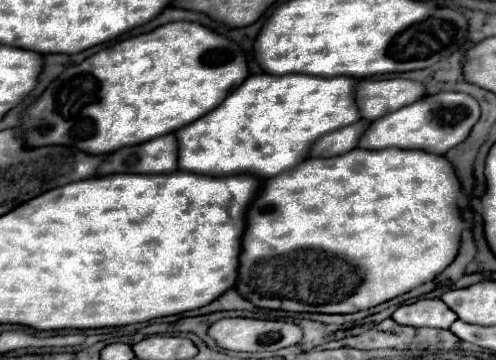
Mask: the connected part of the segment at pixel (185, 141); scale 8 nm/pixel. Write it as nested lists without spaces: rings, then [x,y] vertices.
[[[252,74],[246,82],[210,114],[198,118],[190,126],[178,130],[178,168],[196,174],[226,176],[226,174],[254,174],[258,178],[272,178],[296,164],[304,162],[314,142],[342,126],[350,126],[360,120],[360,108],[356,104],[358,78],[350,76],[310,76],[310,74]]]

